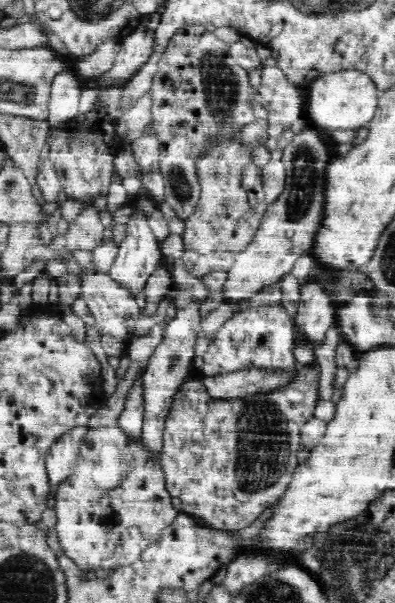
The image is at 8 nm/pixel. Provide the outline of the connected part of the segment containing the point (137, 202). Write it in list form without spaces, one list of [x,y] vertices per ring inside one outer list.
[[[141,195],[133,200],[128,199],[125,206],[131,209],[131,217],[126,223],[125,238],[118,244],[118,254],[115,258],[112,268],[107,271],[111,277],[114,277],[119,283],[126,285],[131,291],[141,290],[147,278],[162,264],[161,243],[157,241],[155,234],[150,226],[151,206]]]

